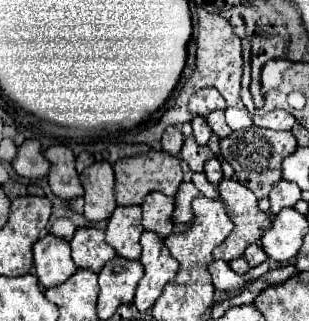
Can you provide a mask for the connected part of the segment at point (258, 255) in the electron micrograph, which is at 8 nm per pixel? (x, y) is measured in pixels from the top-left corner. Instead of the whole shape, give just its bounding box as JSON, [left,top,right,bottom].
[244,244,268,266]

